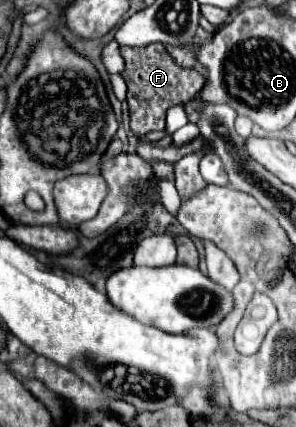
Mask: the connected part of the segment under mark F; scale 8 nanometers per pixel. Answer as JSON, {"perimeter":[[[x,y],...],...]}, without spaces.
{"perimeter":[[[153,43],[147,47],[119,47],[121,57],[125,59],[125,71],[121,73],[127,81],[127,103],[131,109],[131,129],[139,137],[149,131],[165,129],[165,111],[173,105],[181,105],[189,101],[203,89],[205,77],[195,71],[177,65],[161,43]]]}

